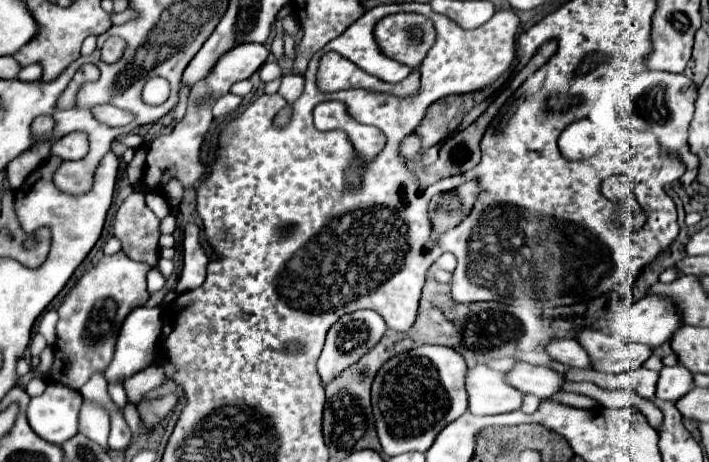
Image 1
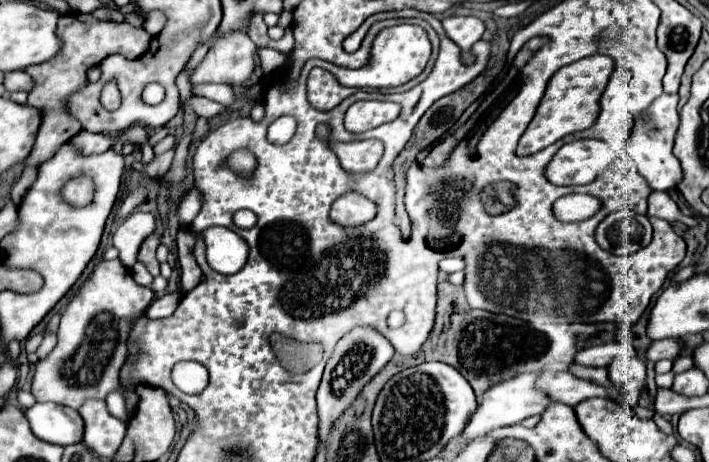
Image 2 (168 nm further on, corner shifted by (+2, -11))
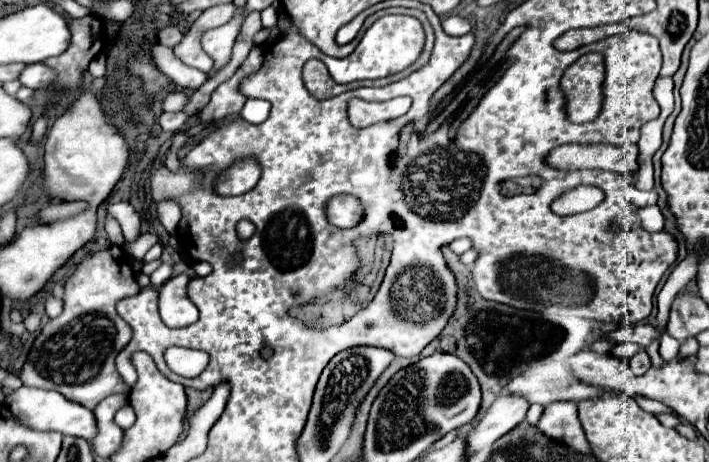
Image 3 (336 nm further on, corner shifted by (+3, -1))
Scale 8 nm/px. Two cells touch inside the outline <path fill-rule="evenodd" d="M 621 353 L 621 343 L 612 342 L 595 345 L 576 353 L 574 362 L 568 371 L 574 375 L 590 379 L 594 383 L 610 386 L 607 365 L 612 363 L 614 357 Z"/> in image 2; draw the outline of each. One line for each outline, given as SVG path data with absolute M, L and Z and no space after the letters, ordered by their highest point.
M604 343L579 350L574 362L586 367L606 367L619 353L621 343Z
M574 364L568 369L568 371L578 377L590 379L590 381L594 381L594 383L598 383L600 385L610 386L611 384L607 373L607 366L586 367L579 364Z

